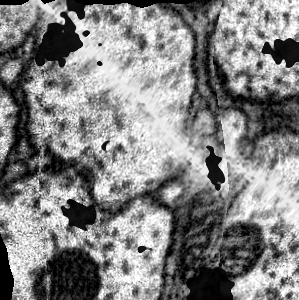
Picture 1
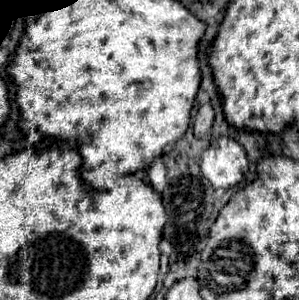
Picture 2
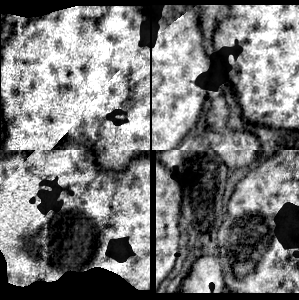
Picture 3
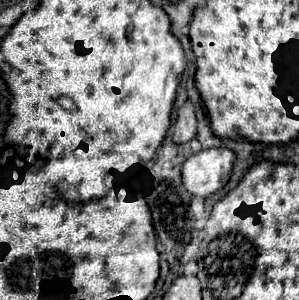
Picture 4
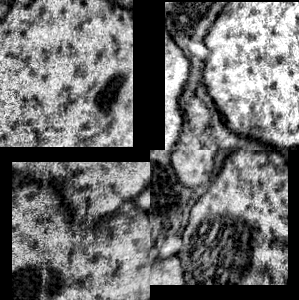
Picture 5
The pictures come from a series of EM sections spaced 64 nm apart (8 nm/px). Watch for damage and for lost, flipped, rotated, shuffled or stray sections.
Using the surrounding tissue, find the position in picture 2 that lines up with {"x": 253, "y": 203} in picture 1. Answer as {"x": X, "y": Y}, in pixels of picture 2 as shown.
{"x": 241, "y": 218}

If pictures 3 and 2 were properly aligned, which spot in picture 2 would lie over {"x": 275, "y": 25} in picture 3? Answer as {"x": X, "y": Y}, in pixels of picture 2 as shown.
{"x": 262, "y": 35}

